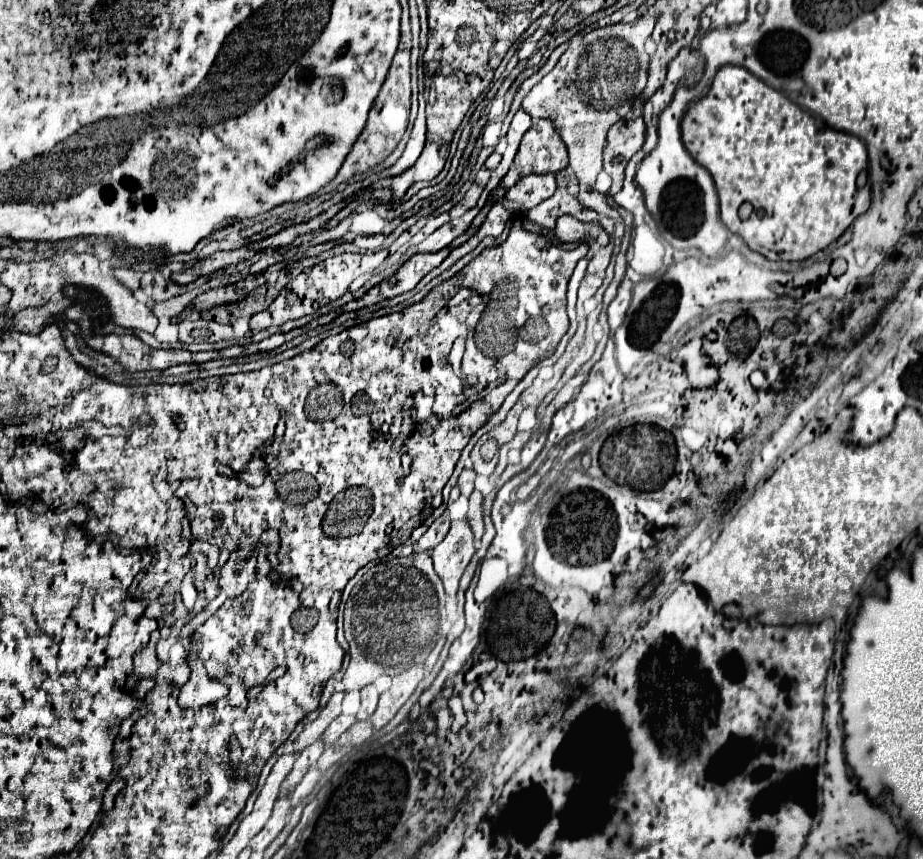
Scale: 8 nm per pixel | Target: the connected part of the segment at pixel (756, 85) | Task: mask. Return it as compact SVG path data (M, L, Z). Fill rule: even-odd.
M727 65L719 69L709 93L699 103L691 105L683 117L681 133L691 157L713 175L723 223L729 231L741 235L749 249L771 261L803 261L823 251L869 209L869 183L857 187L859 173L867 171L865 143L855 135L827 127L823 119L791 103L783 93L765 85L743 67ZM745 201L753 205L753 213L747 221L741 221L737 211Z

